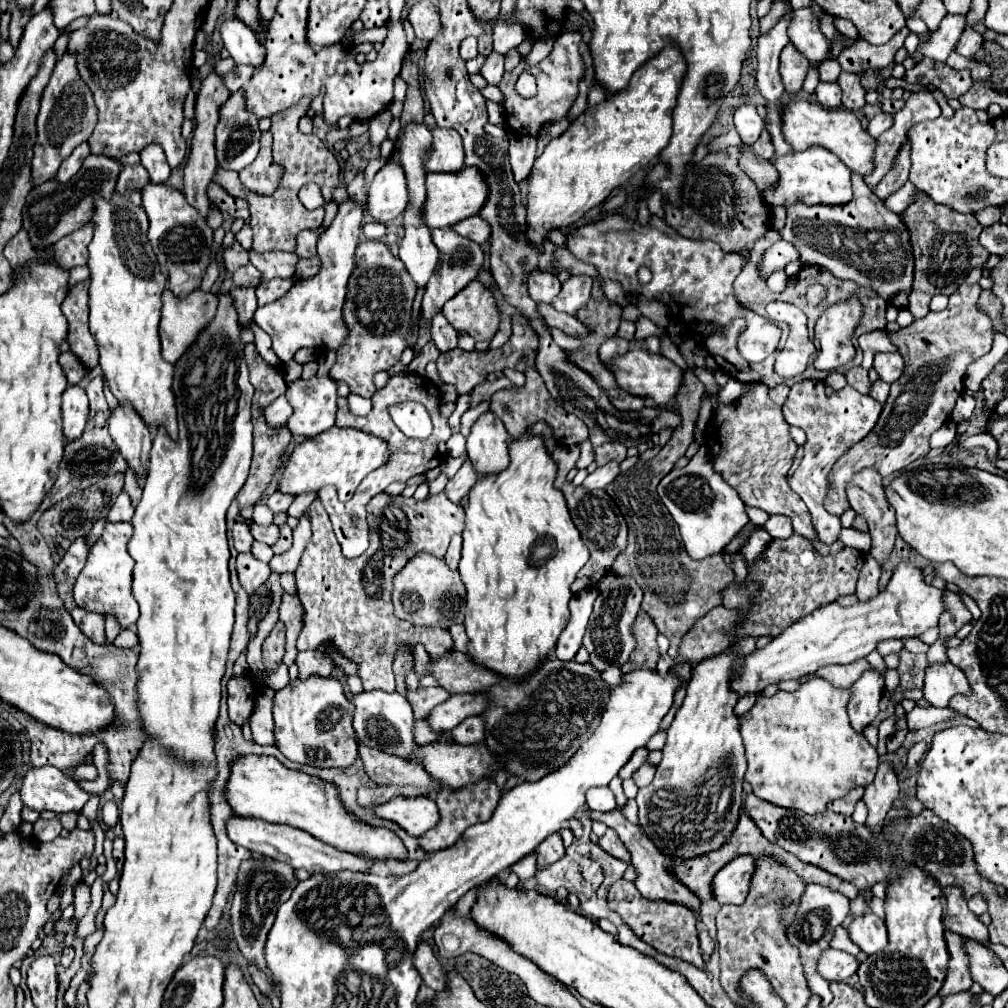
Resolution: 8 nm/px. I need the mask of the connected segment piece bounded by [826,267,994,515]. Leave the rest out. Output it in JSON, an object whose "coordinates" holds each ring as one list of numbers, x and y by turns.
{"coordinates":[[976,267,976,271,970,271,968,279,958,287,956,293,950,295,950,303,944,311,930,311,926,317,914,319,908,327,902,327,894,333,886,331,888,339,906,359,904,375,892,383,890,397,884,403,876,427,836,461,830,473,830,491,826,495,828,513,842,515,850,507,846,487,852,481,852,475,858,471,872,467,886,479,930,449,928,437,946,423,956,399,964,393,966,367,986,355,992,347,992,319,978,307,982,293,982,287,978,285,980,277,982,269]]}

